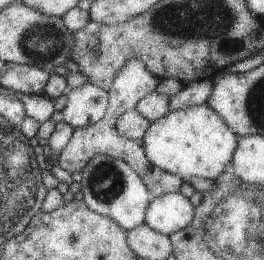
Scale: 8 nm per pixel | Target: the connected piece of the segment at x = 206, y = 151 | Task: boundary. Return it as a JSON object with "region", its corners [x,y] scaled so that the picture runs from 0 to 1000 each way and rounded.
{"region":[[[769,400],[648,427],[625,450],[580,469],[549,515],[542,562],[557,604],[629,662],[682,673],[701,696],[723,681],[769,681],[814,696],[883,627],[905,538],[905,523],[867,488],[845,450],[784,400]]]}

